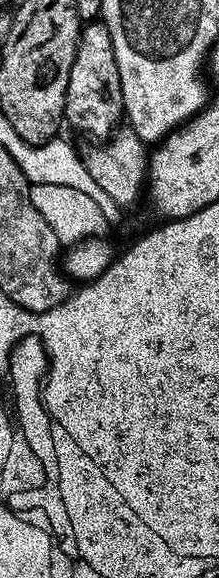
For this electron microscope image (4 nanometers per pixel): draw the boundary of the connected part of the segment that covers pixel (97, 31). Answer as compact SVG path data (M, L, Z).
M101 21L88 22L80 30L77 53L73 57L73 69L67 82L66 126L83 135L92 135L92 140L103 141L120 126L123 118L121 73L117 73L113 37L109 37L109 29Z

